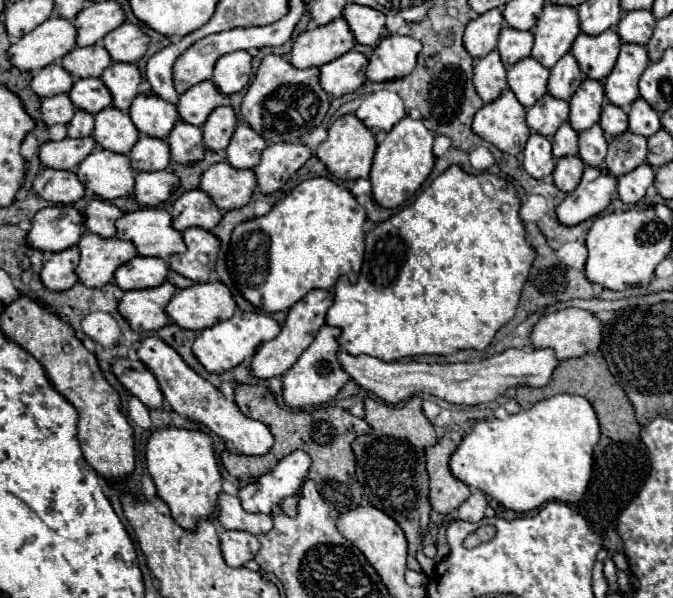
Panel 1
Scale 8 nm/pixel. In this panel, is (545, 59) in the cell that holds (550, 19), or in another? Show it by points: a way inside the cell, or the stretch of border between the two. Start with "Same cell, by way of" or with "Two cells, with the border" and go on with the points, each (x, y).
Same cell, by way of (550, 43)

